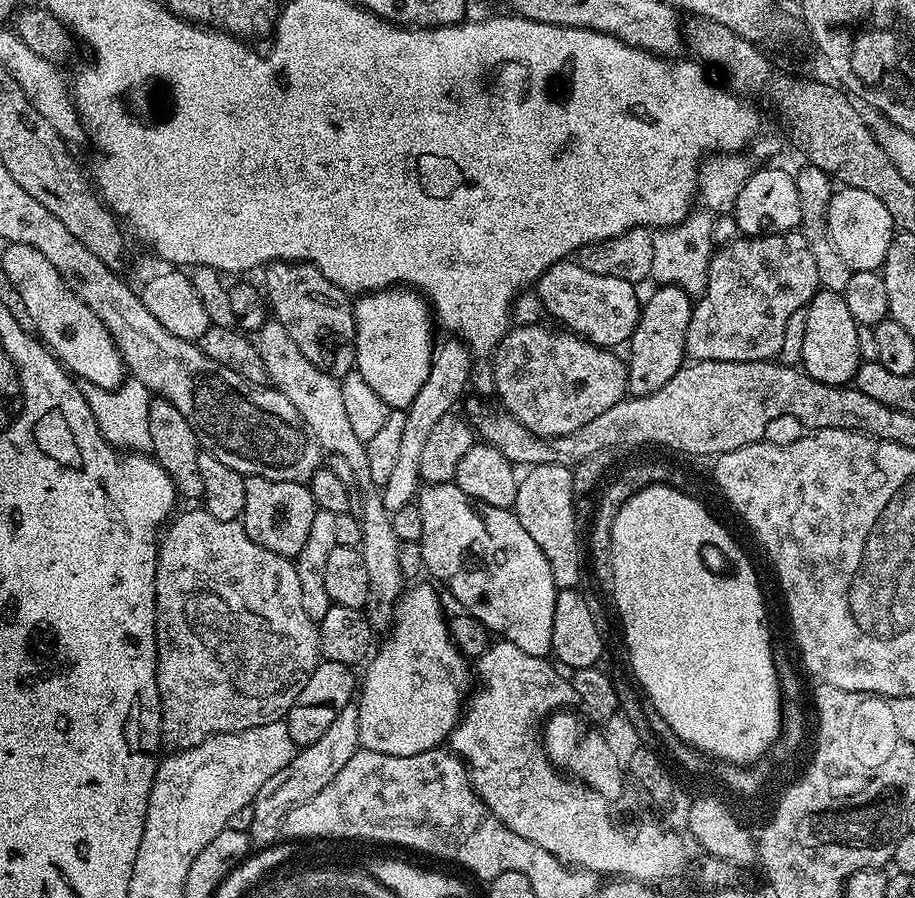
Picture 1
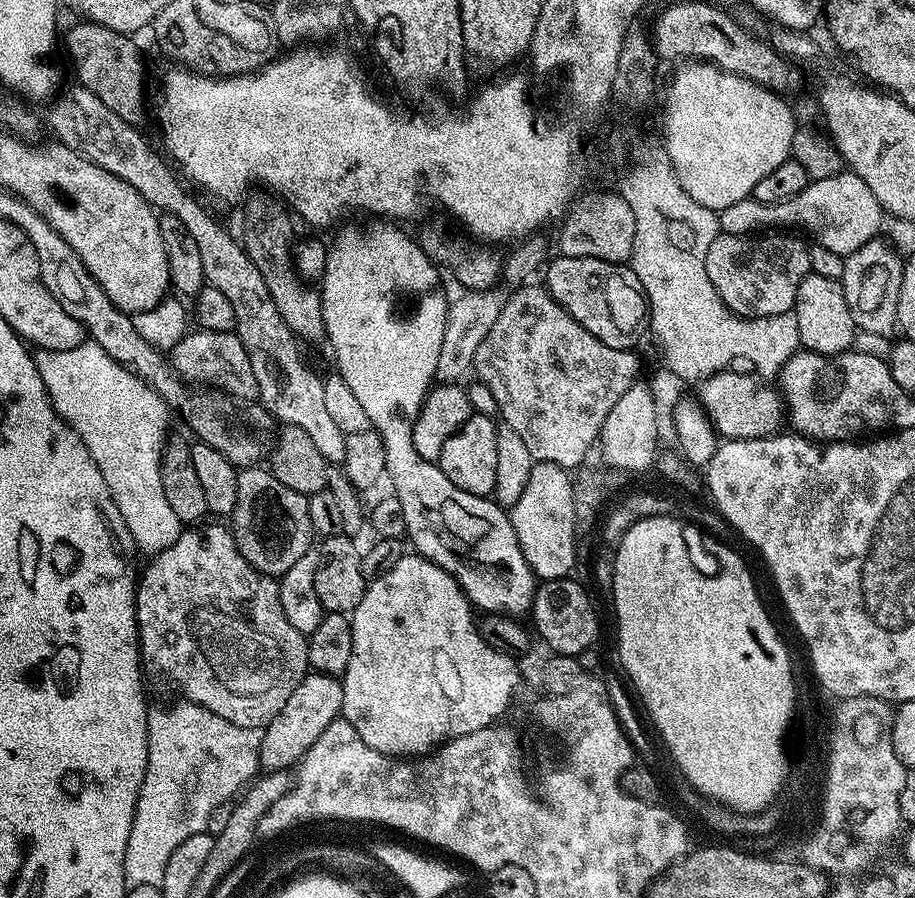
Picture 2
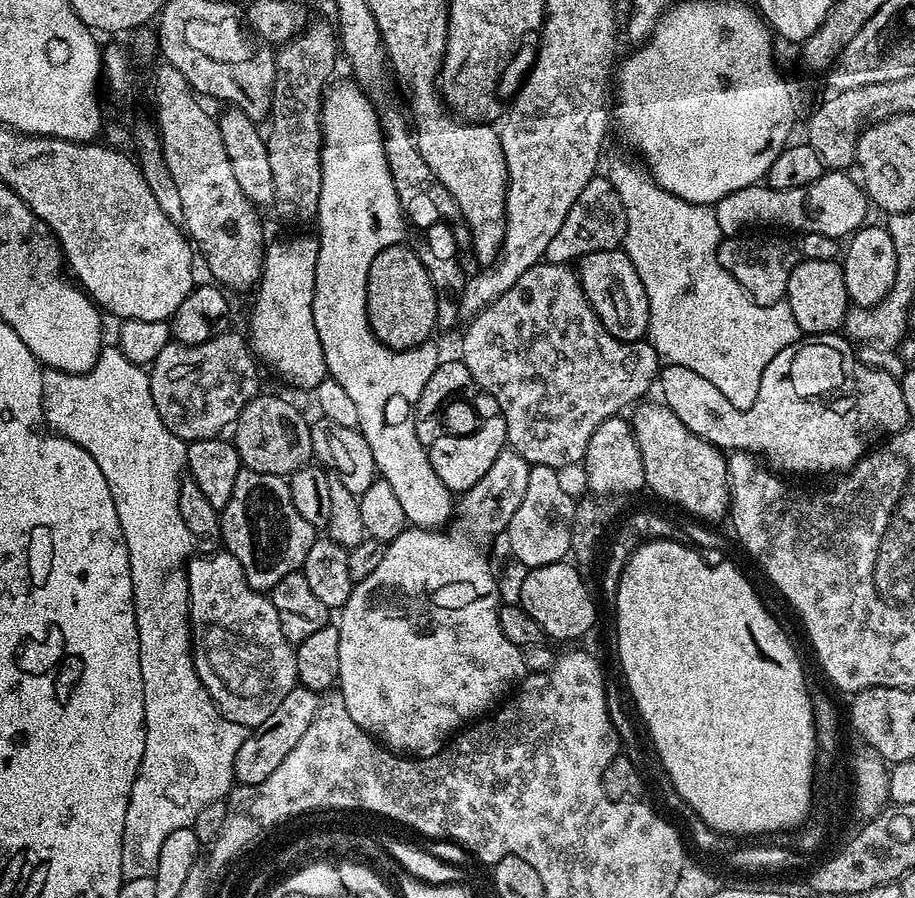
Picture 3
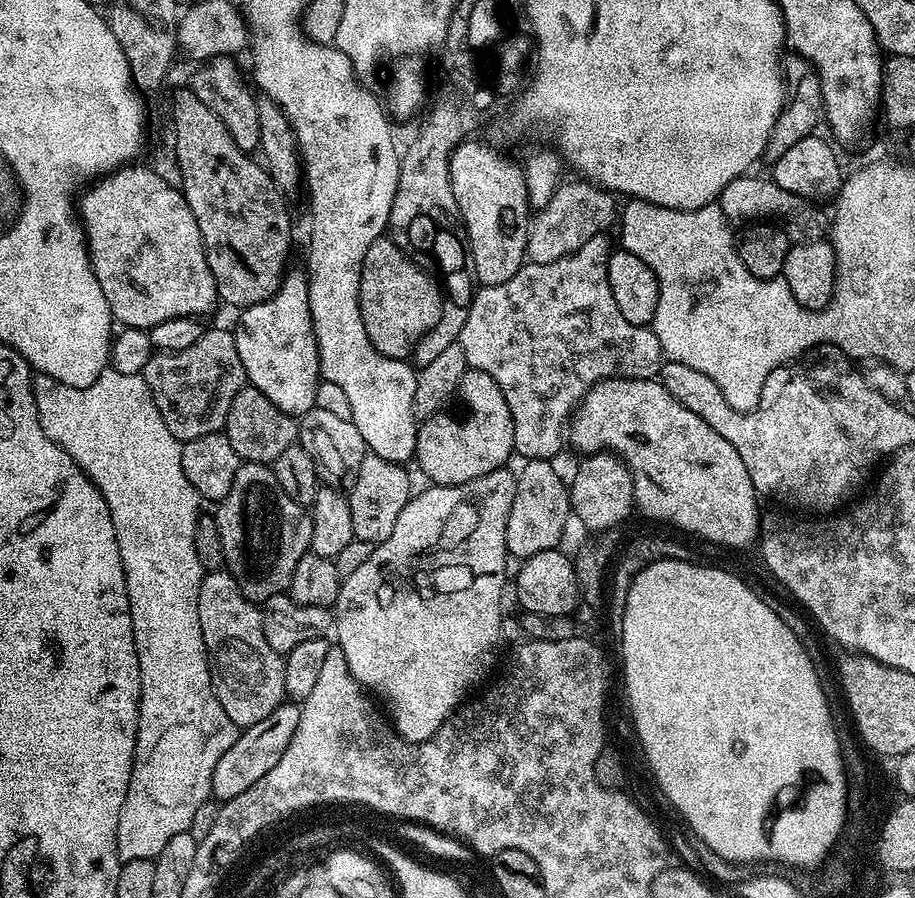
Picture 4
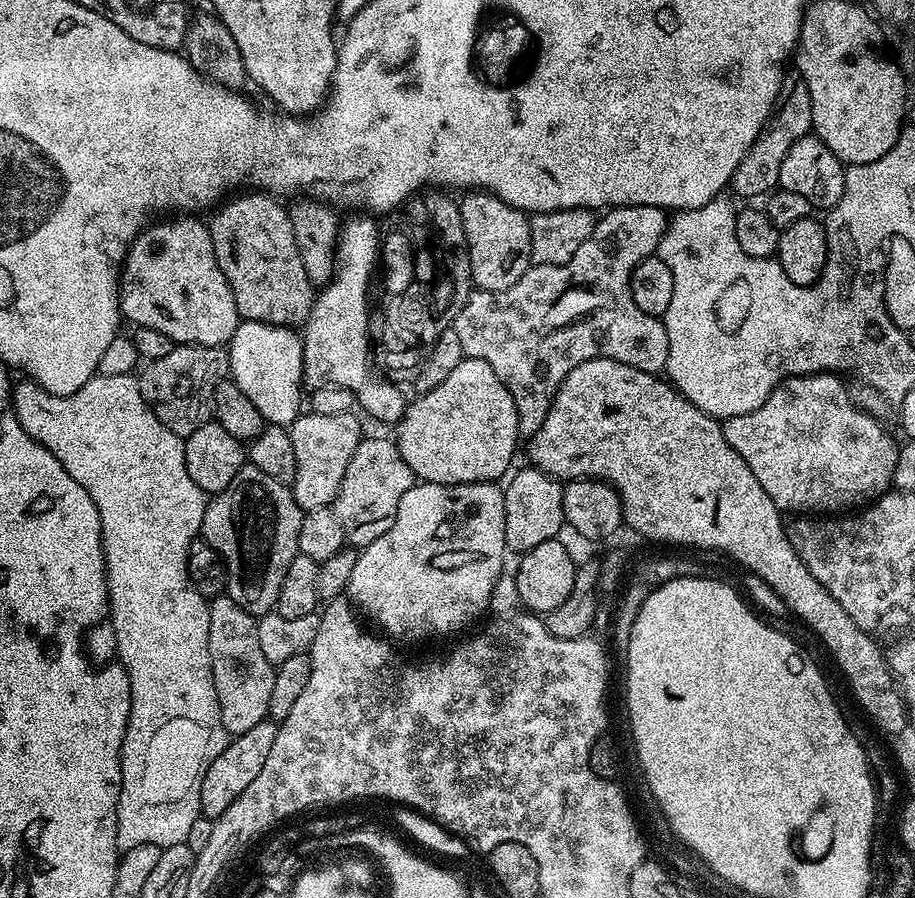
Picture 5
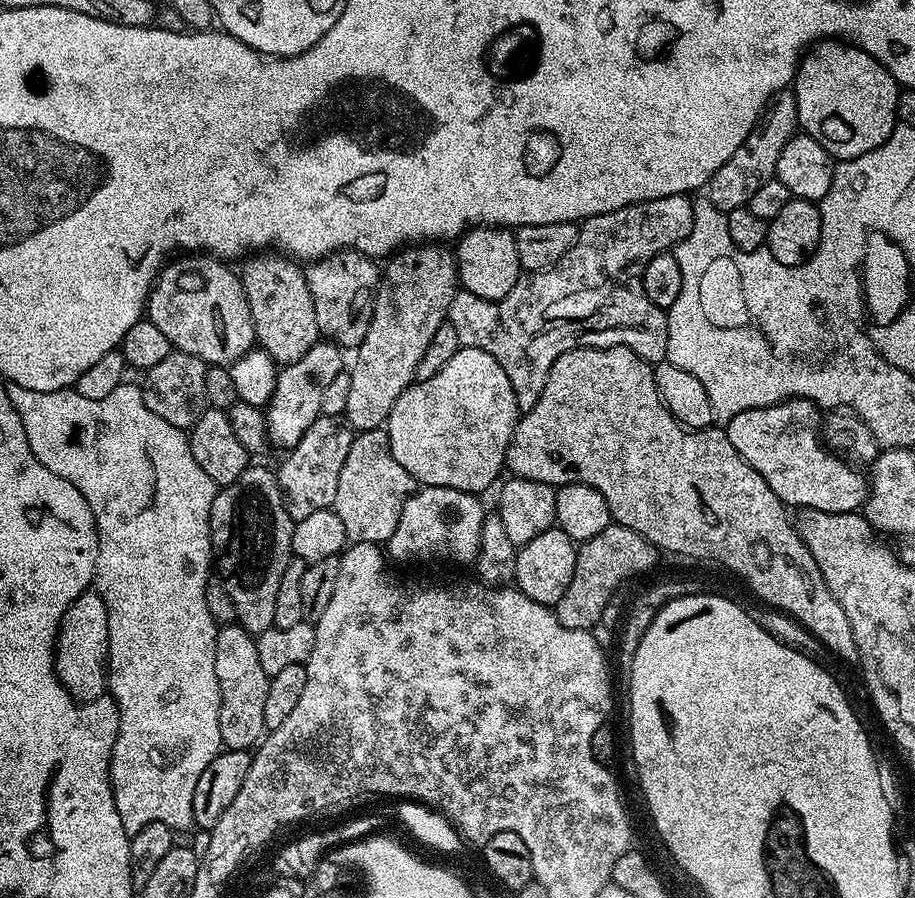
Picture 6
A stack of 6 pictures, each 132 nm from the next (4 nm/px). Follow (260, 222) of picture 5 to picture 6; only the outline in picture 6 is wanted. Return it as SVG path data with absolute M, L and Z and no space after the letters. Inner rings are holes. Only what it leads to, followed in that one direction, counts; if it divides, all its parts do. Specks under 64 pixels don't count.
M252 254L243 264L244 269L239 269L238 275L250 306L256 344L277 365L298 362L298 358L321 339L318 318L314 318L314 298L310 298L310 286L304 277L305 269L284 254Z

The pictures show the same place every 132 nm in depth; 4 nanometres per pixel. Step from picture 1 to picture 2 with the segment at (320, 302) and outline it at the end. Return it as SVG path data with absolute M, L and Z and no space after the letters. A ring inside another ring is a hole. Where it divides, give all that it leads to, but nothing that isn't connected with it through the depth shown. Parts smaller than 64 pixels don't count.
M256 196L245 206L244 236L242 235L244 253L252 259L254 266L258 266L262 282L266 282L266 290L270 290L270 298L274 298L274 306L278 306L278 314L282 314L282 322L286 322L286 326L290 326L292 333L301 341L323 341L326 335L320 294L315 287L307 288L309 285L301 279L294 267L293 217L289 209L283 203L280 204L271 204L270 201Z

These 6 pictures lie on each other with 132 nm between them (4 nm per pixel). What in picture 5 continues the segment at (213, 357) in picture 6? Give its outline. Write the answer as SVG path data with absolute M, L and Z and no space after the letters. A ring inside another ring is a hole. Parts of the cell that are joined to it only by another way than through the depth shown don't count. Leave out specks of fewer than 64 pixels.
M180 214L177 220L164 220L161 224L149 223L132 241L120 270L120 314L136 328L159 330L178 344L198 346L227 345L241 324L238 306L226 282L226 274L218 270L218 258L214 258L214 242L205 221L195 220L195 215Z

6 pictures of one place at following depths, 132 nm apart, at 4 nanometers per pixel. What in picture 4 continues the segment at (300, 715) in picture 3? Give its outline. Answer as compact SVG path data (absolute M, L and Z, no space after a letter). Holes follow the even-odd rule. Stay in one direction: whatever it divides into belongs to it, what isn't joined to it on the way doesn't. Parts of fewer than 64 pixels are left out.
M285 702L270 714L270 718L262 718L262 722L254 722L249 728L243 729L237 735L234 746L222 754L218 760L218 766L214 768L212 779L212 796L217 801L223 802L238 798L254 786L260 778L266 778L274 766L278 766L278 760L286 754L286 748L290 746L290 740L294 738L294 730L298 730L301 705L296 702Z

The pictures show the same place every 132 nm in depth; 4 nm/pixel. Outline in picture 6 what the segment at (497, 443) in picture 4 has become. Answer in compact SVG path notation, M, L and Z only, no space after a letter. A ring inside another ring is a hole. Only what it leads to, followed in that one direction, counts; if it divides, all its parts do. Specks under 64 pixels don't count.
M462 346L434 378L416 380L400 395L388 415L386 431L398 466L409 472L417 485L484 494L492 483L495 485L501 479L500 471L505 471L517 419L514 386L510 386L510 378L506 378L506 370L502 370L486 350Z

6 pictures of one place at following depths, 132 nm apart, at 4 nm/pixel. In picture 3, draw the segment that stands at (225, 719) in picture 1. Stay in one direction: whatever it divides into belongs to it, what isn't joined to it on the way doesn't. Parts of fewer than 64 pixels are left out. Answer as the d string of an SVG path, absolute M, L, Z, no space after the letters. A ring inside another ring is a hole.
M227 550L212 552L209 556L193 555L186 564L188 577L188 607L190 623L198 641L198 648L204 651L208 664L220 684L211 685L210 691L216 707L226 718L238 722L245 730L257 728L278 706L290 690L298 687L296 679L296 650L288 641L278 618L278 610L265 593L250 586L238 558L231 556Z

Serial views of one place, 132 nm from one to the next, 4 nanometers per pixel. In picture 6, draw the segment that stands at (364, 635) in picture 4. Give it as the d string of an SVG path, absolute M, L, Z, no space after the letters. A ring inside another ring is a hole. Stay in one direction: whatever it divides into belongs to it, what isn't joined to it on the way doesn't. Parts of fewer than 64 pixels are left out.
M442 486L413 491L402 506L402 518L398 518L394 534L386 541L387 555L396 560L453 560L471 565L480 554L480 535L484 532L486 509L480 500L471 492Z

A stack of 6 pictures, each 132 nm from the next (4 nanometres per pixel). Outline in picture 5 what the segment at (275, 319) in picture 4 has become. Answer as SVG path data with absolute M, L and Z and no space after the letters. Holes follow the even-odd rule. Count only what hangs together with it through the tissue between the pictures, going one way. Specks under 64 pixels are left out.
M241 321L228 344L229 375L253 402L265 423L289 427L301 415L304 394L304 343L287 325Z

